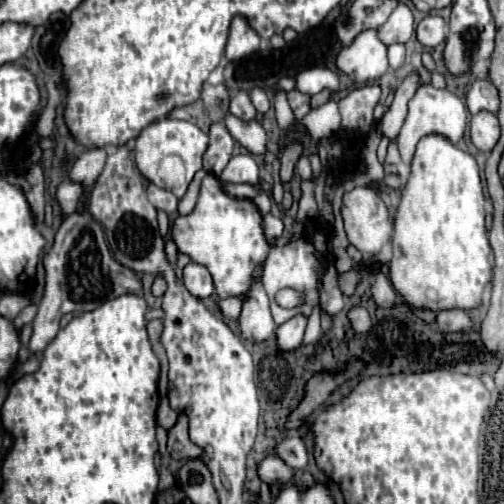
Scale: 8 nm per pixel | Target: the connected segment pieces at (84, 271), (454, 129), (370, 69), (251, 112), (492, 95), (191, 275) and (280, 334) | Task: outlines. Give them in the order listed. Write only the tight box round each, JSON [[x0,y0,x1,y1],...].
[[28,212,134,354],[398,86,466,164],[336,30,388,84],[230,90,256,120],[466,80,498,114],[184,262,214,298],[276,316,306,352]]

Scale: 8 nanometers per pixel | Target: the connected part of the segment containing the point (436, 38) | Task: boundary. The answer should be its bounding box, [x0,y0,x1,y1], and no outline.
[416,14,446,48]

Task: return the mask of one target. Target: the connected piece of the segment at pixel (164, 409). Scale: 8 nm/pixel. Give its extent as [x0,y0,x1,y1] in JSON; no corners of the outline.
[156,398,178,430]

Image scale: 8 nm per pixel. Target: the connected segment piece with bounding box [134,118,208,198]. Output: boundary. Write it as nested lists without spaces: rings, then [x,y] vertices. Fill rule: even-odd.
[[[166,118],[166,120],[160,120],[160,122],[154,122],[154,124],[146,126],[146,128],[140,132],[140,136],[136,138],[134,158],[136,158],[136,166],[138,166],[140,174],[142,174],[148,182],[152,182],[152,184],[156,184],[156,186],[164,186],[164,182],[162,182],[159,173],[160,163],[163,158],[170,155],[179,157],[185,166],[184,180],[186,181],[182,183],[186,184],[180,184],[180,186],[172,188],[172,192],[174,192],[178,198],[182,198],[182,196],[186,194],[188,184],[192,182],[194,174],[196,174],[198,170],[202,170],[202,156],[204,156],[206,150],[208,150],[208,134],[204,134],[196,124],[186,122],[186,120],[170,120],[170,118]]]

